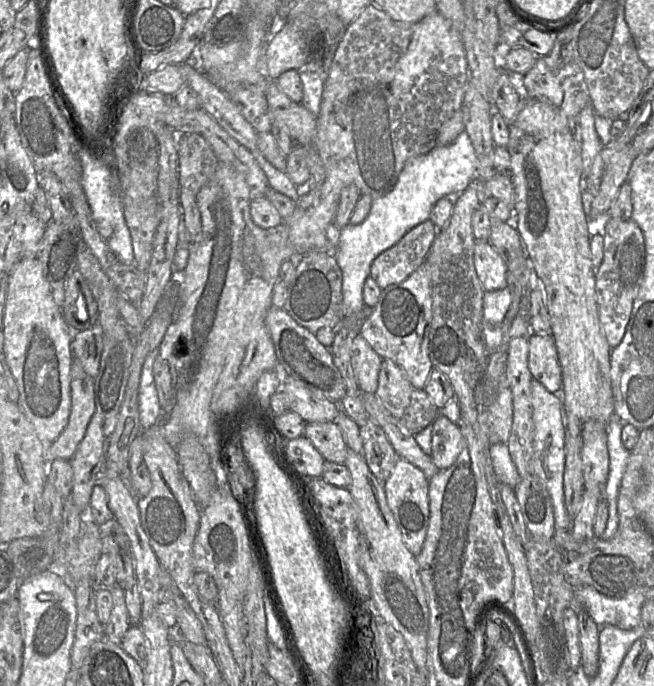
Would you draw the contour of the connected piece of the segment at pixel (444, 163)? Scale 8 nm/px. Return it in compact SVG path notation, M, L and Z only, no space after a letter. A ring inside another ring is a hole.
M466 130L460 133L455 141L447 146L435 146L427 154L410 158L404 165L393 189L386 195L372 199L372 205L363 222L352 225L347 224L342 230L335 232L334 256L342 271L342 291L344 306L344 322L352 325L356 333L360 333L360 327L364 320L363 286L370 276L371 264L383 251L398 243L402 237L413 227L426 221L434 204L447 194L462 193L470 183L477 178L478 160L476 153Z

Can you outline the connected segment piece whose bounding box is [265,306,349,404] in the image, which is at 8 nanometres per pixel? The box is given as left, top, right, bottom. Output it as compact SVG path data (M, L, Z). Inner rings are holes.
M272 306L266 314L265 323L274 343L278 362L288 377L315 395L340 404L349 392L330 349L322 345L315 333L298 324L283 308Z

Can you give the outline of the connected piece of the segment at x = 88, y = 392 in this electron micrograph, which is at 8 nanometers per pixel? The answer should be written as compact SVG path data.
M73 358L71 366L71 414L61 435L50 444L46 444L44 458L48 465L56 459L71 461L84 439L96 411L94 380L83 370L80 362Z

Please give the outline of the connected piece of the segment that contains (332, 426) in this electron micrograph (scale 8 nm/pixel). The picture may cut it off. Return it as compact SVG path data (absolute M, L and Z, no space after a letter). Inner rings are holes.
M335 421L306 423L304 436L309 439L325 460L344 464L348 446Z

